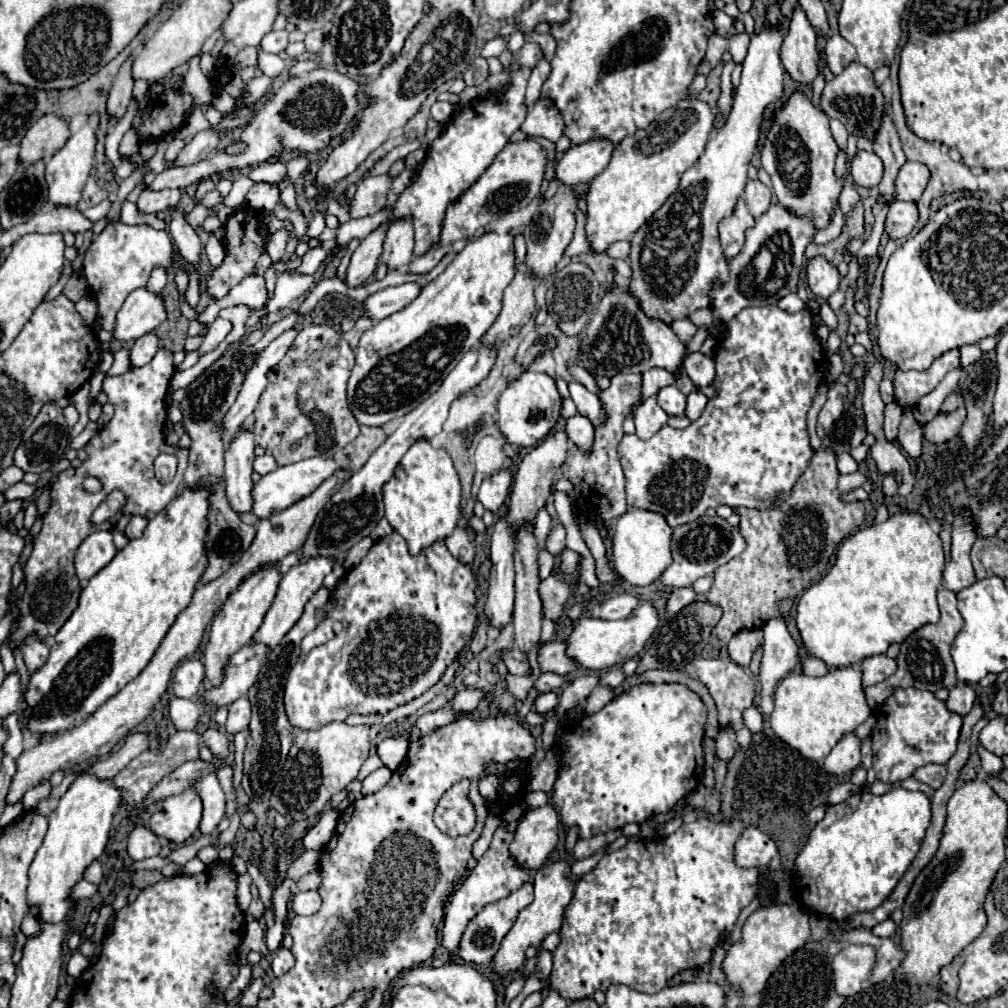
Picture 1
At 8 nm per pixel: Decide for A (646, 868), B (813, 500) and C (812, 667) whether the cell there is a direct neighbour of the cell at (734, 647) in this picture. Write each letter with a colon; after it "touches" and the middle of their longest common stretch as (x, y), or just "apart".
A: apart
B: touches (741, 631)
C: apart

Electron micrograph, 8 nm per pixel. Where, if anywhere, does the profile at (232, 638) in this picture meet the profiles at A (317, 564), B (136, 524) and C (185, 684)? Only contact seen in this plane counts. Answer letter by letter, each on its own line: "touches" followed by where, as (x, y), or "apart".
A: touches (268, 609)
B: apart
C: touches (204, 671)

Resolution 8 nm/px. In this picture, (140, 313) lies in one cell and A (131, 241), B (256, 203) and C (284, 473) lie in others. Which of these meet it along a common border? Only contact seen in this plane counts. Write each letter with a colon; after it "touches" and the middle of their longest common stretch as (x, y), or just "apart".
A: touches (123, 304)
B: apart
C: apart

